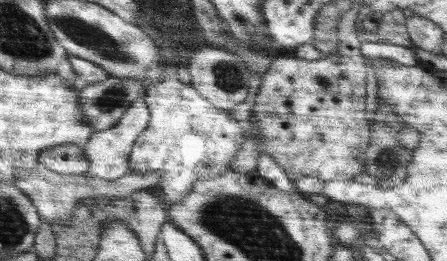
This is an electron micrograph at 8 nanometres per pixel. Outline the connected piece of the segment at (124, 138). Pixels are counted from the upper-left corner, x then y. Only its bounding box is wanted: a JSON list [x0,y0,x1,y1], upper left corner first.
[86,98,150,180]

